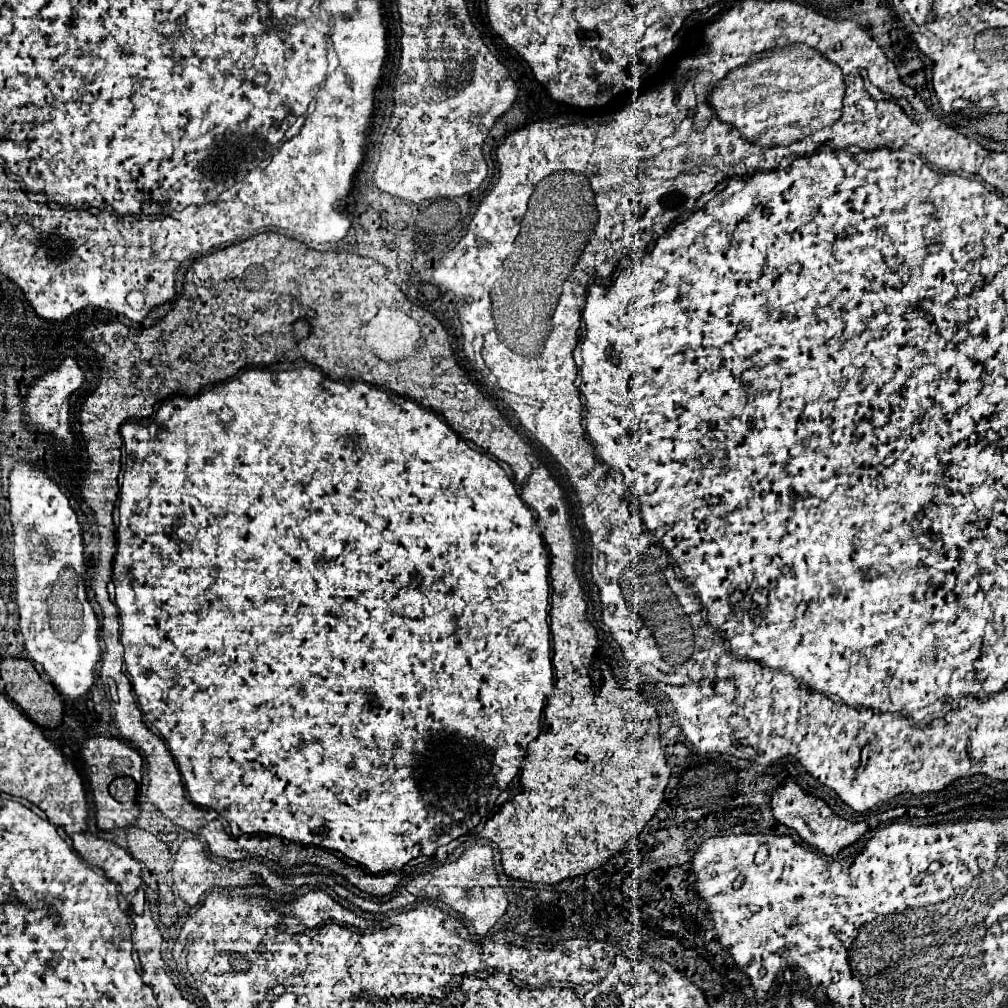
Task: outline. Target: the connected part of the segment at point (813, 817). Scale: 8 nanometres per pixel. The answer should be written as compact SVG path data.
M790 778L786 780L786 784L780 786L780 790L776 790L776 794L772 798L772 812L778 822L782 822L788 828L794 828L802 840L806 840L814 848L822 850L826 856L836 856L840 850L854 844L860 836L864 836L868 832L866 822L848 822L848 820L836 816L824 800L816 798L812 794L806 794Z

